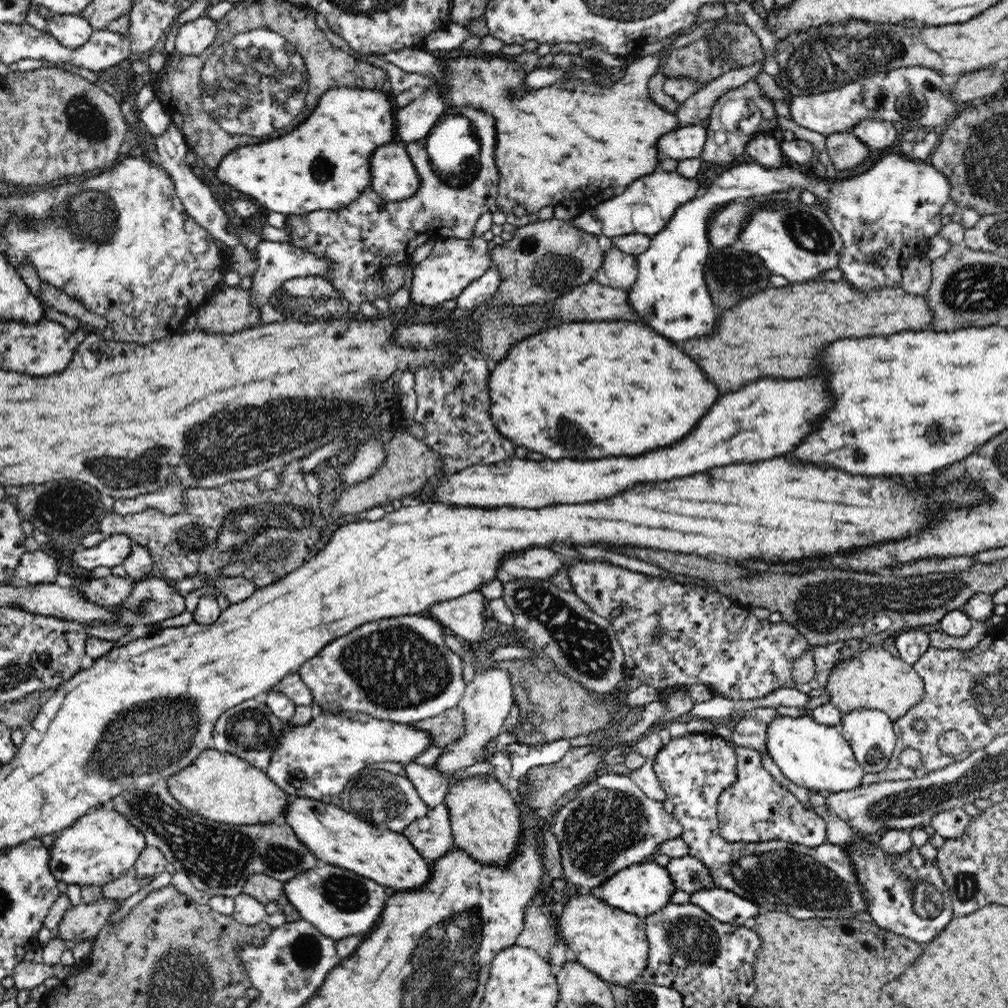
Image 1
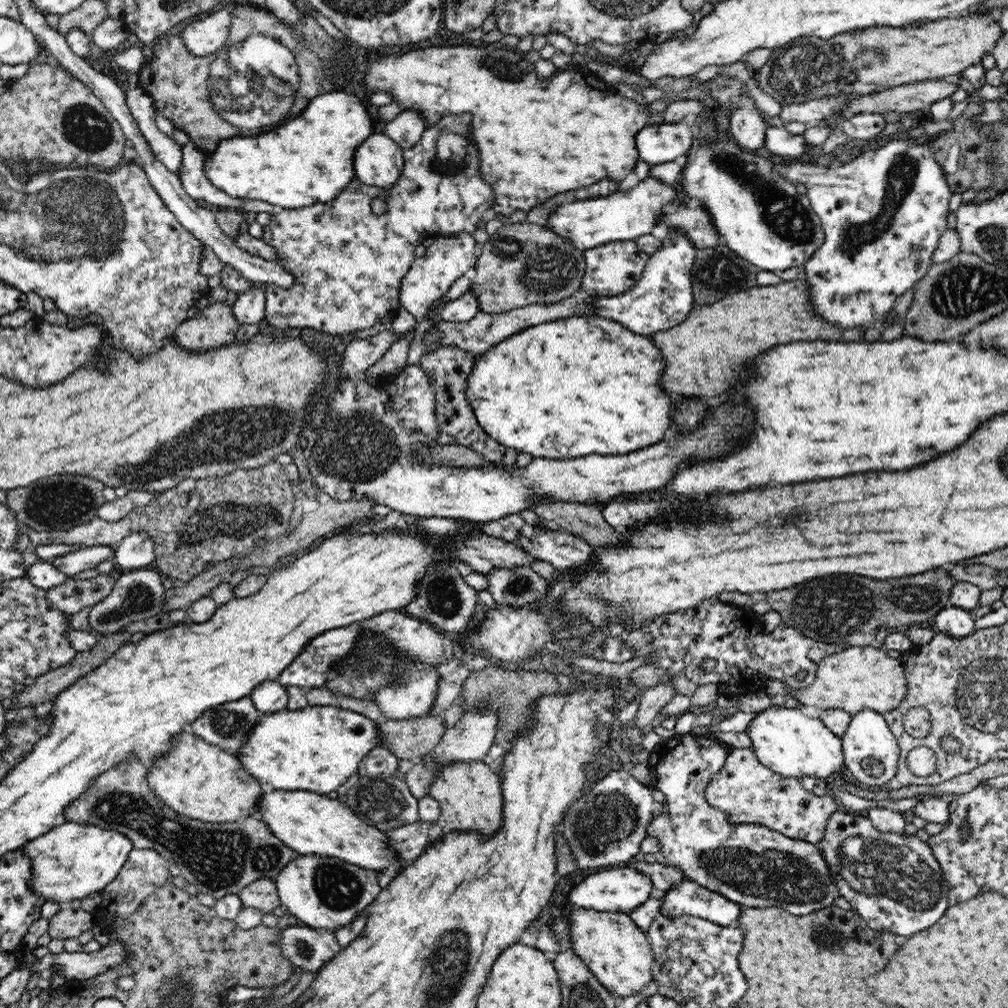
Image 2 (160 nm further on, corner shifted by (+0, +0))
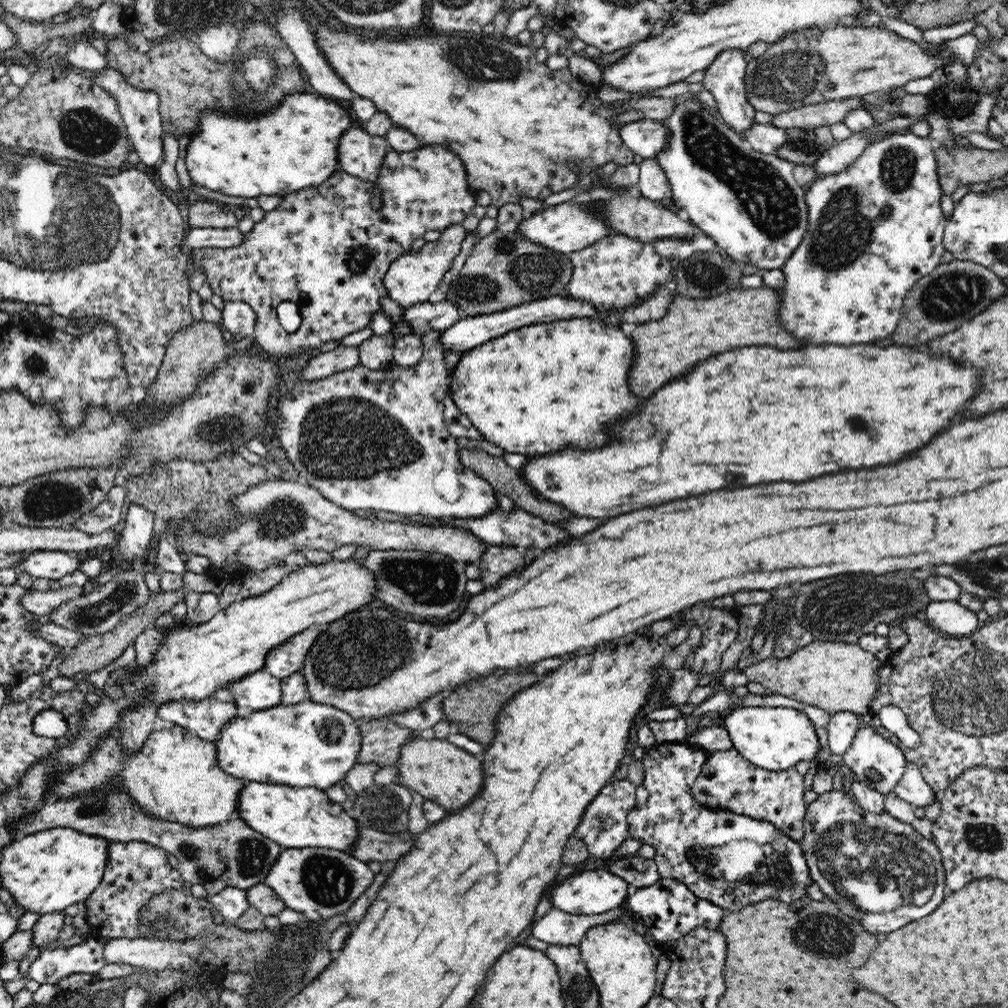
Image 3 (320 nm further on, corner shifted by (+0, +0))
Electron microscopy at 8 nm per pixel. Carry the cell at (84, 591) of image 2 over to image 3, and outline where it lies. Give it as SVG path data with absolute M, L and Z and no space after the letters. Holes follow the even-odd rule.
M64 586L58 591L27 590L20 598L20 607L29 613L46 615L60 606L64 600L74 600L83 594L82 587Z

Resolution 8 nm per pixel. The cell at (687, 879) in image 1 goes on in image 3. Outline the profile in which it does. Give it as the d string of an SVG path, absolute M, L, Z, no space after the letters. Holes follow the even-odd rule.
M639 854L624 855L614 859L608 871L624 879L631 890L652 886L661 879L656 863Z

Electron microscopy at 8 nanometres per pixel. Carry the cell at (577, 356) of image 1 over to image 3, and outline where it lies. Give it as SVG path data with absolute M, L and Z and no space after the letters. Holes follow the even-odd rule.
M570 318L558 320L558 322L534 324L534 326L521 326L516 330L509 330L500 338L492 338L492 340L480 344L480 346L470 348L460 355L459 362L448 375L447 392L450 392L452 401L456 403L460 412L470 419L474 428L478 429L483 438L499 446L503 452L525 454L532 457L556 452L556 450L566 448L566 446L576 446L576 448L582 448L582 450L594 450L596 446L604 446L608 442L604 426L618 420L618 418L628 418L628 414L632 414L636 410L636 404L638 404L636 396L632 396L632 392L628 390L628 370L630 370L630 364L632 364L632 341L630 341L630 337L622 333L620 328L606 326L606 323L598 318Z

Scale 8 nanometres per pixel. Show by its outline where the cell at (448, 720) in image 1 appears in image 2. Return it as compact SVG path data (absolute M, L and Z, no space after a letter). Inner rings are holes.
M443 718L401 719L378 723L381 737L379 747L388 750L401 760L420 763L424 755L430 755L445 734Z

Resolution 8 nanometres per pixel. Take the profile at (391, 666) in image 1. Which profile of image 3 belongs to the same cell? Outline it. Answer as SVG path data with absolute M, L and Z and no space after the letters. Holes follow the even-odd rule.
M314 622L300 634L295 634L283 644L268 650L264 658L264 670L279 679L290 676L296 670L302 672L304 658L308 650L312 648L312 642L318 638L322 627L321 624Z

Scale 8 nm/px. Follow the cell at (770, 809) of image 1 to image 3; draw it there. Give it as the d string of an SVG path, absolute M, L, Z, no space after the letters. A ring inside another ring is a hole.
M734 748L709 753L700 777L691 791L694 798L704 807L719 811L741 814L754 819L771 822L791 840L799 841L804 835L805 778L796 768L770 771L752 765Z

